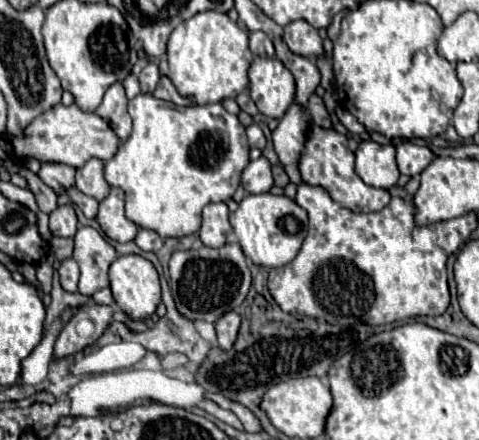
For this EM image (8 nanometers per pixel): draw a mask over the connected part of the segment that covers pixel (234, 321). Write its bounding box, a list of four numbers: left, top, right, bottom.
[215,311,241,351]

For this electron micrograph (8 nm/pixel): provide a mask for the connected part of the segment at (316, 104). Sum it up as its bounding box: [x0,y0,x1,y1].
[307,95,331,129]

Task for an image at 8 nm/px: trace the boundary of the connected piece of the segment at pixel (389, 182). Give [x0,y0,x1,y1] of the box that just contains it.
[355,141,399,189]

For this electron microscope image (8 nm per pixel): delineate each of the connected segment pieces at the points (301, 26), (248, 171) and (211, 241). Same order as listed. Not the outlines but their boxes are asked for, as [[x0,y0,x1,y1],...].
[[283,21,323,59],[241,155,273,193],[199,203,231,247]]

